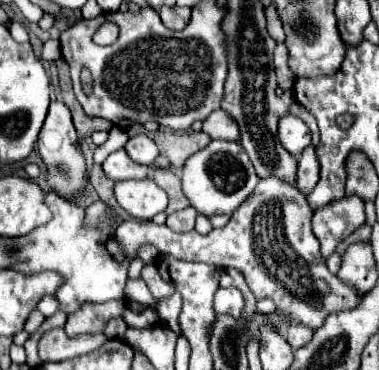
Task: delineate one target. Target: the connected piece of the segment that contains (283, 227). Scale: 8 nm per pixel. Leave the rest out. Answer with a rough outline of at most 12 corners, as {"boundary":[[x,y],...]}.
{"boundary":[[261,178],[205,236],[125,220],[115,236],[237,268],[257,300],[317,330],[361,296],[329,272],[297,186]]}

